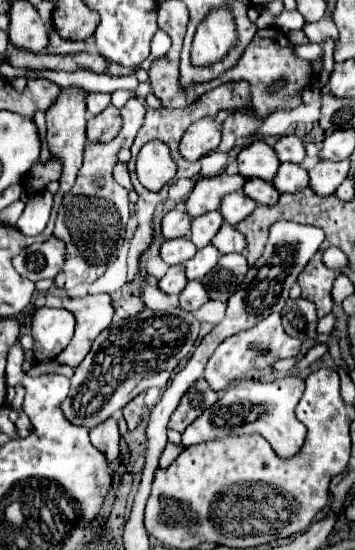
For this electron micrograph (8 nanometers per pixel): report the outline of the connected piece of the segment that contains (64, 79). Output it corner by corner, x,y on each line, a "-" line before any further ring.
30,71
25,77
45,78
61,87
81,87
85,91
105,91
105,93
113,93
117,89
135,89
139,85
135,75
109,77
109,75
99,75
93,71

